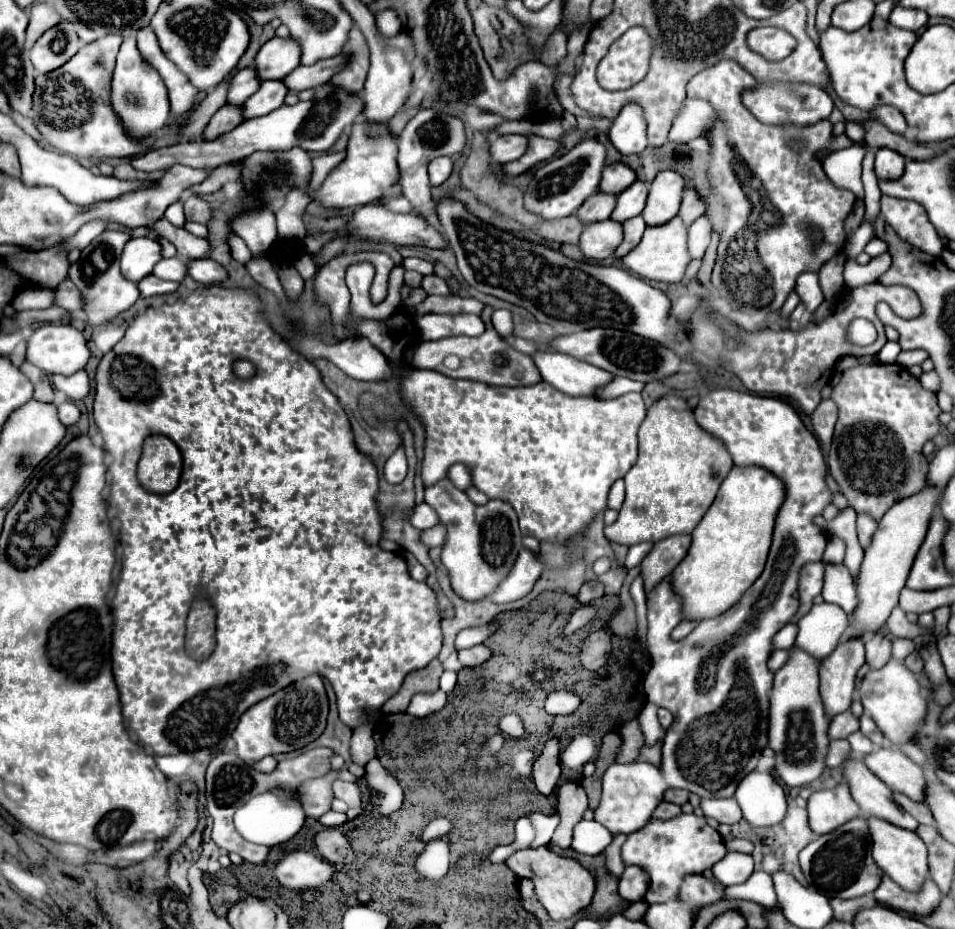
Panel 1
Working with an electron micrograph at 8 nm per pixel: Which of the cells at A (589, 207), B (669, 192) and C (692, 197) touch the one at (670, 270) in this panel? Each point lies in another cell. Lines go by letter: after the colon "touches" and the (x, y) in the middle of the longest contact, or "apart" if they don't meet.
A: apart
B: touches (662, 223)
C: touches (681, 221)

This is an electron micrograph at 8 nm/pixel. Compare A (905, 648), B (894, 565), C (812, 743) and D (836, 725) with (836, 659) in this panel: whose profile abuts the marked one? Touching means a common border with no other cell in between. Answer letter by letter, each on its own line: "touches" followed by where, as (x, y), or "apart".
A: apart
B: touches (856, 637)
C: touches (819, 691)
D: touches (839, 713)

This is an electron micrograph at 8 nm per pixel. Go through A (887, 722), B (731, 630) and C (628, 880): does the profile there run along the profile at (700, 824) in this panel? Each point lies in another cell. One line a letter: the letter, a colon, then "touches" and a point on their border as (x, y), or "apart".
A: apart
B: touches (640, 828)
C: touches (646, 873)

